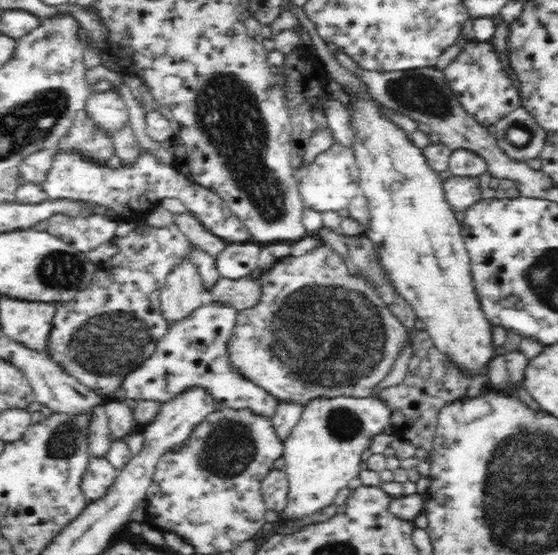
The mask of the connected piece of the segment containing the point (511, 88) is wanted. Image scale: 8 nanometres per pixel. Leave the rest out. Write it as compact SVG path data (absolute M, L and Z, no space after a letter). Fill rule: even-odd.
M472 39L469 44L442 70L446 86L457 97L459 105L482 126L495 125L509 112L522 107L521 96L509 72L504 69L488 42Z

